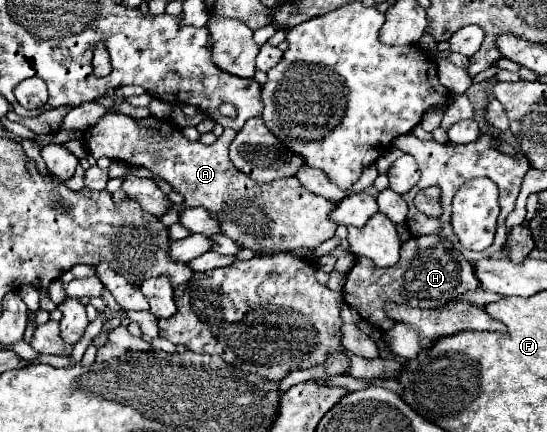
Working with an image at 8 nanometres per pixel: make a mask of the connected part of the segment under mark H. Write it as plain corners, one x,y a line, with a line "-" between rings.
420,236
420,238
410,238
408,242
404,242
400,246
400,260
398,264
390,266
390,268
378,268
370,258
358,258
354,268
348,272
346,276
346,284
344,284
344,300
350,308
358,310
358,314
370,322
372,326
380,328
380,330
390,330
394,326
394,322
390,318
386,318
384,314
384,304
386,302
406,302
410,300
410,306
418,306
418,308
442,308
446,302
458,298
464,292
476,290
480,286
480,280
474,272
474,264
468,262
460,250
454,250
454,246
450,244
450,240
442,238
442,236

